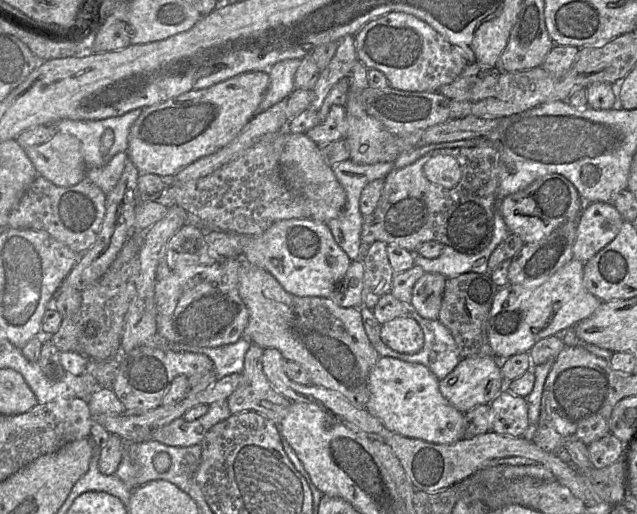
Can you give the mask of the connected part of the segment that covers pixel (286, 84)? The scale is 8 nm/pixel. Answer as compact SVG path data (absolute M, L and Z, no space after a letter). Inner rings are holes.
M287 59L280 61L270 67L268 89L256 111L263 112L276 103L289 97L295 89L294 76L300 65L300 59Z

